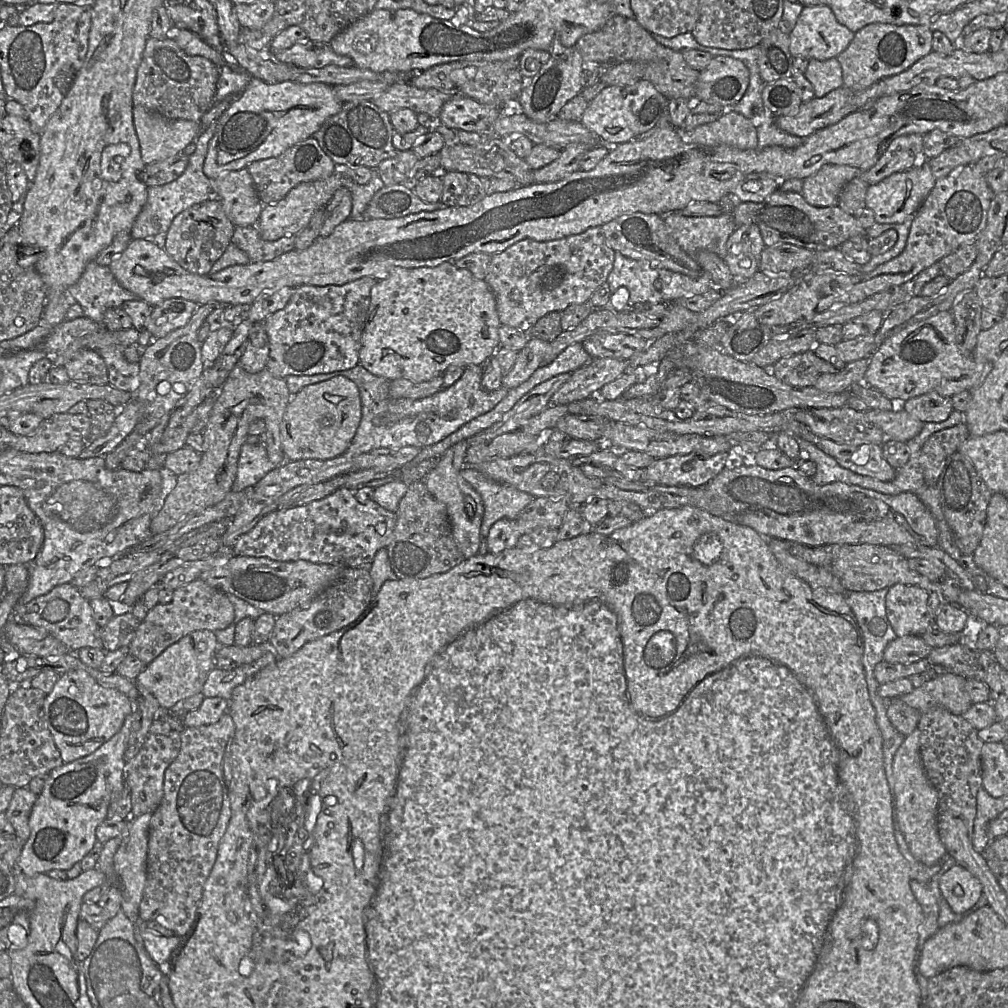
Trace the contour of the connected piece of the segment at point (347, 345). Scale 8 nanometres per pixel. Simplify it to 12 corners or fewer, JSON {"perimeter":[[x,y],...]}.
{"perimeter":[[377,280],[302,285],[264,320],[275,377],[347,370]]}

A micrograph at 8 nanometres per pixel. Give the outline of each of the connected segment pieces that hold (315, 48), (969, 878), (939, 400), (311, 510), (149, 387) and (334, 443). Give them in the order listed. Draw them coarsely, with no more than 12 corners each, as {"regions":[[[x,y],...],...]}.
{"regions":[[[308,38],[275,52],[280,62],[301,68],[354,66],[329,44]],[[957,863],[940,877],[942,897],[956,914],[982,895],[980,881]],[[937,392],[910,398],[901,408],[924,423],[945,421],[951,397]],[[340,487],[268,513],[236,556],[369,567],[396,512]],[[218,307],[141,350],[132,401],[146,436],[201,376],[197,338]],[[344,376],[291,399],[280,424],[287,461],[330,459],[362,416]]]}

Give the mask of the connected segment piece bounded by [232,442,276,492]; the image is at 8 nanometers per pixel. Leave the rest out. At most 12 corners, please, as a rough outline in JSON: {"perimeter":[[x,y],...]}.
{"perimeter":[[263,442],[241,447],[232,491],[254,486],[276,466]]}

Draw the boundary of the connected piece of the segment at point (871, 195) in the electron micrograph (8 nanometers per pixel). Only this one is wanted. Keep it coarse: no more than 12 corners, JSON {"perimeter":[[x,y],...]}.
{"perimeter":[[927,160],[869,185],[875,222],[901,224],[936,183]]}

